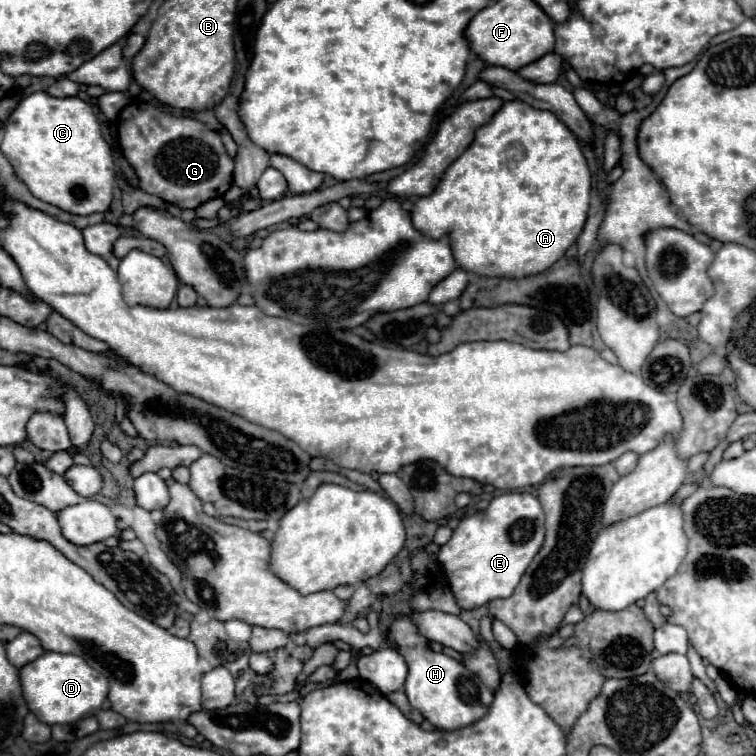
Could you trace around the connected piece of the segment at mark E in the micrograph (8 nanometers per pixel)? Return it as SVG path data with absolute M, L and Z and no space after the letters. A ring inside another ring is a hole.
M507 492L489 502L485 510L461 518L447 544L441 546L437 562L461 610L475 610L495 598L513 594L523 572L539 552L545 538L545 514L539 500L527 492Z

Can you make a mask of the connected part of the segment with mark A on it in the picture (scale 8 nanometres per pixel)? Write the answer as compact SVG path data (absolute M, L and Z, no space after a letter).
M509 100L509 102L503 102L503 106L493 114L493 118L475 132L473 144L447 168L447 172L443 174L435 192L431 196L423 196L415 202L413 224L415 224L415 228L419 228L423 234L427 234L431 238L441 238L443 234L449 234L451 248L455 252L455 260L463 270L471 270L471 272L485 274L485 276L507 276L507 278L509 276L529 276L529 274L545 272L551 264L555 264L559 258L565 256L567 248L579 238L579 234L585 226L587 212L589 212L589 200L591 200L591 172L589 172L589 164L581 152L581 146L579 146L575 134L553 112L531 108L523 100Z

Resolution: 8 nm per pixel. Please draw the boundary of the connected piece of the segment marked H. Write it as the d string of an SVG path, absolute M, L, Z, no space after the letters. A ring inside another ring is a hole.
M399 616L389 626L389 638L399 644L399 652L405 656L409 664L409 676L405 682L405 692L409 696L409 702L413 708L417 708L435 728L439 730L459 730L467 724L473 724L481 720L487 714L487 708L491 706L495 692L491 688L485 688L483 680L473 674L473 686L471 686L471 672L455 658L449 658L447 654L433 652L425 644L425 638L417 634L415 624L409 616Z

